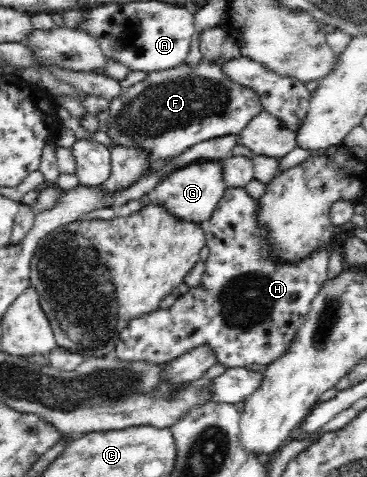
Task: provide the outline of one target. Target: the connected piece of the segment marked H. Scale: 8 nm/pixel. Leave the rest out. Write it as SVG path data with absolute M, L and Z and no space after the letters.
M244 187L226 190L218 202L214 214L201 229L205 233L209 255L204 262L205 270L202 283L191 287L182 294L168 309L159 309L133 320L121 331L115 347L116 355L123 360L150 360L151 362L169 362L179 358L181 354L199 346L209 344L218 356L218 362L228 368L245 367L247 364L271 364L282 358L289 351L290 344L297 338L299 329L310 314L311 303L325 284L329 276L329 253L327 247L315 251L309 259L297 265L277 263L260 242L260 232L255 228L256 202Z

